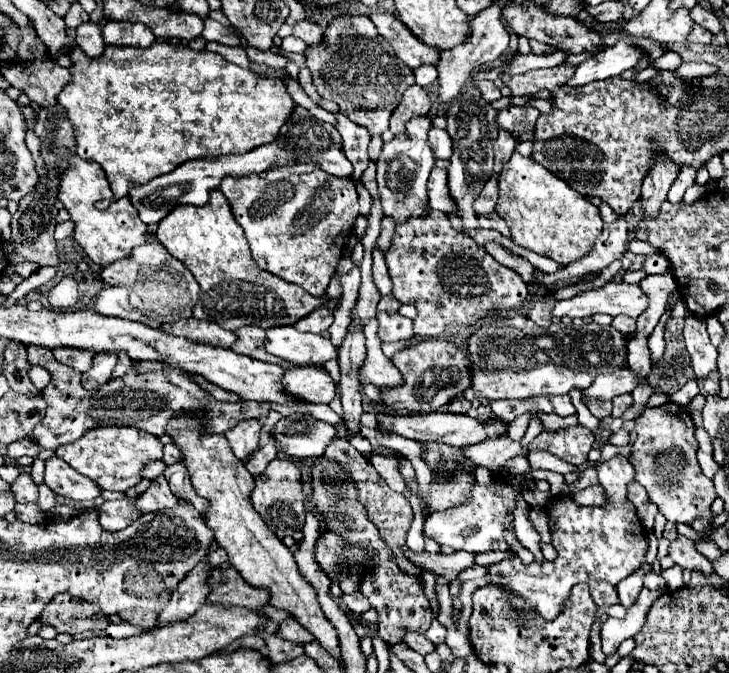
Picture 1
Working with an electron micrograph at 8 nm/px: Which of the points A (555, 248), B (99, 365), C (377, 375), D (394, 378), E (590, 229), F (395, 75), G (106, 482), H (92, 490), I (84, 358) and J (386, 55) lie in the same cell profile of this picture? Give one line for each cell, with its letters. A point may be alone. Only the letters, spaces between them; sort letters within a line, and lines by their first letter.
A E
B
C D
F J
G
H
I

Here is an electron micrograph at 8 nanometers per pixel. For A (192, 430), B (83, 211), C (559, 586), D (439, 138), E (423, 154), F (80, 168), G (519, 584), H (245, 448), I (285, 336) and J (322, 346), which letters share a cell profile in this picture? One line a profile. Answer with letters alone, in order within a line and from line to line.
A
B F
C G
D
E
H
I J

